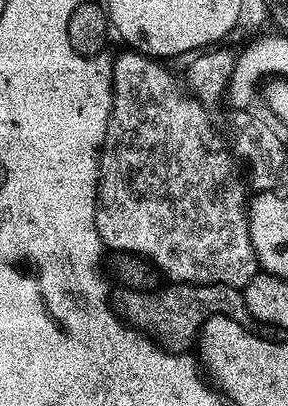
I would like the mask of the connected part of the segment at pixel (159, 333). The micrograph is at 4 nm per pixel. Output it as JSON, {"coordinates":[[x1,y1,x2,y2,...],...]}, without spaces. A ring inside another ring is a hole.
{"coordinates":[[167,283,151,291,133,291,120,288,119,294,114,294,113,305,116,310,136,329,149,334,158,341,164,349,170,349,172,353,186,353,198,342,199,333,203,325,213,315,225,315,243,319,248,316,247,308,243,305,242,292,233,285,184,285,182,283]]}

